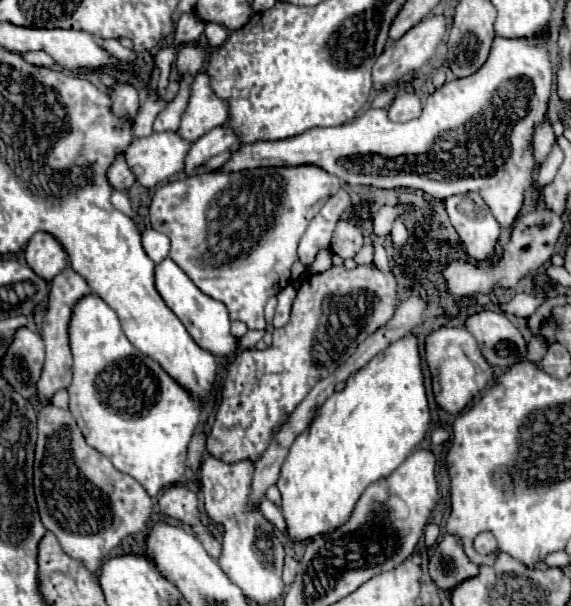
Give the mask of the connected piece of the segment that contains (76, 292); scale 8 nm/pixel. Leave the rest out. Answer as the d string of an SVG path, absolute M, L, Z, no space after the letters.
M65 268L61 274L57 274L51 282L51 292L49 292L49 308L47 308L47 314L43 318L43 326L41 326L41 336L43 336L43 342L45 342L45 350L47 350L47 358L45 358L45 366L43 366L43 374L37 382L37 396L41 402L45 400L51 400L55 392L59 390L67 390L69 384L71 384L71 350L69 350L69 338L67 338L67 324L69 324L69 318L71 318L71 308L73 304L89 294L89 286L87 282L75 274L71 268Z

